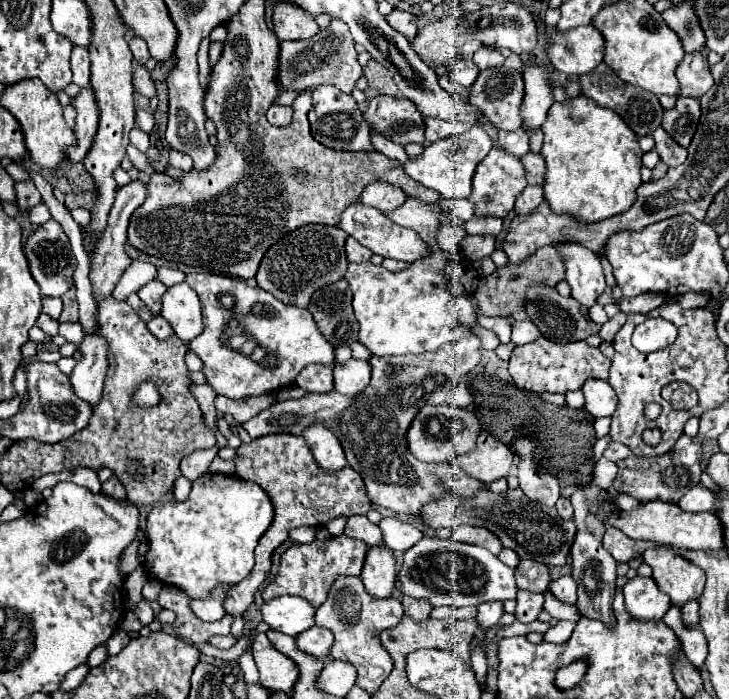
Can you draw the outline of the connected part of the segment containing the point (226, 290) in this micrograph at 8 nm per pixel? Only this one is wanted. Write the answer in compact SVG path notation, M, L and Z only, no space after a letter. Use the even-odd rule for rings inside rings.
M201 272L201 274L189 274L185 282L197 292L203 306L203 322L205 322L203 334L199 334L193 342L189 342L189 348L203 360L203 374L207 378L207 384L217 394L235 400L245 396L259 396L265 392L291 386L297 374L309 364L325 364L325 366L335 364L335 348L319 332L317 324L313 322L313 316L307 310L287 306L277 298L273 298L273 294L261 288L251 288L247 286L245 280L239 278ZM251 346L261 346L269 352L251 352Z

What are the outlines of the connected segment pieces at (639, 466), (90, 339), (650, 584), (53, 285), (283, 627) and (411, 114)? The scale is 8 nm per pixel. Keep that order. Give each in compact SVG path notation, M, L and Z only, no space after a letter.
M681 434L681 438L675 442L675 446L663 454L663 456L655 456L655 458L637 458L637 456L629 456L625 460L619 460L619 472L617 478L613 480L613 488L617 492L629 494L633 498L637 498L639 502L647 502L647 500L663 500L663 502L673 502L677 504L679 498L691 490L693 486L699 484L699 476L701 476L701 438L691 438Z
M99 332L83 336L81 360L75 364L69 378L77 396L89 400L91 406L99 402L101 390L105 386L105 376L109 368L107 356L109 356L109 344Z
M635 576L623 586L623 594L625 594L625 606L629 614L633 614L635 618L661 620L665 612L671 608L669 596L665 596L665 592L659 590L653 578Z
M51 218L45 224L41 224L35 232L31 232L31 236L27 238L23 252L27 256L29 262L29 270L33 280L39 284L41 288L41 296L51 296L57 298L61 294L65 294L65 290L69 290L73 286L73 270L75 270L75 260L69 254L67 248L67 236L63 232L63 228Z
M279 596L279 598L273 598L273 600L263 604L261 614L263 614L263 622L267 622L271 630L279 630L279 632L283 632L287 636L297 636L297 634L309 630L315 624L313 604L309 600L305 600L305 598L301 598L301 596Z
M393 96L371 98L363 116L373 130L377 130L379 134L387 136L397 144L425 142L423 116L417 110L417 106L407 98L393 98Z

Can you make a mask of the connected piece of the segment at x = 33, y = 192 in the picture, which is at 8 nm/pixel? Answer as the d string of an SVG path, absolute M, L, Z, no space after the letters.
M31 180L27 182L15 182L15 192L17 192L17 202L21 210L31 210L41 202L41 194L33 186Z

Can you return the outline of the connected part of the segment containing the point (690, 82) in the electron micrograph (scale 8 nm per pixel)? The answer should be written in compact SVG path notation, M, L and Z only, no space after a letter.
M687 54L679 62L675 76L681 86L679 96L701 98L701 94L713 86L713 76L709 74L709 62L705 54Z

